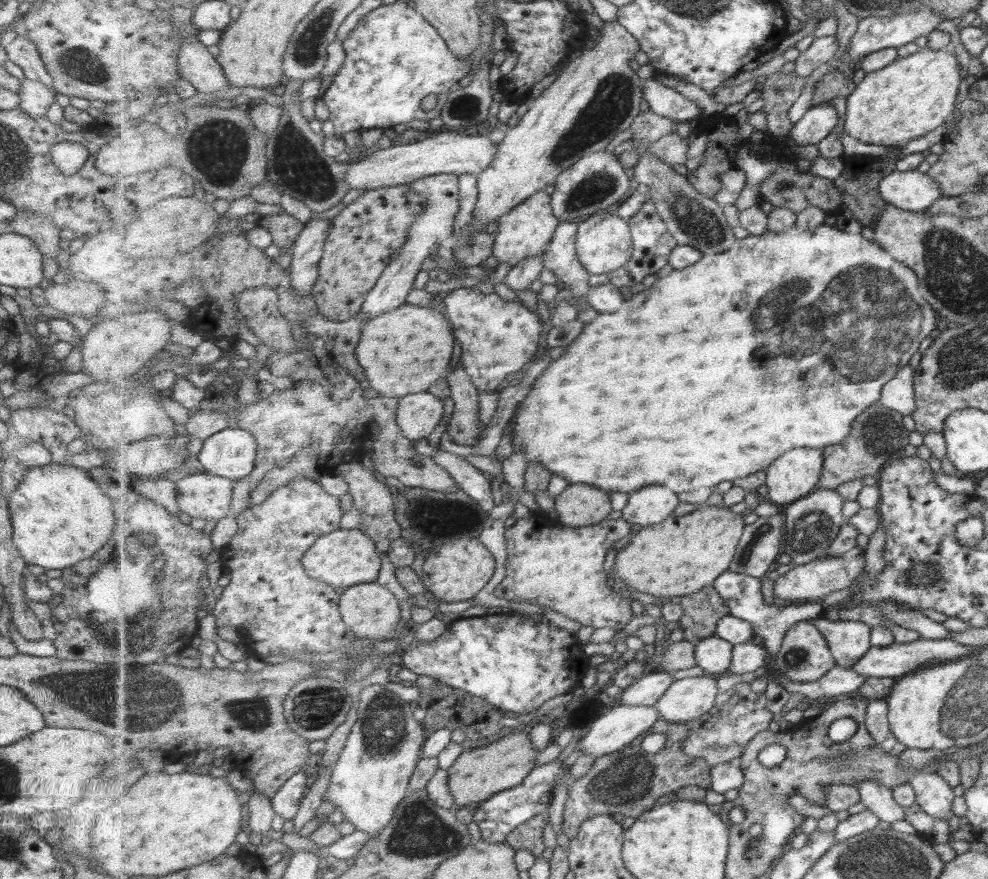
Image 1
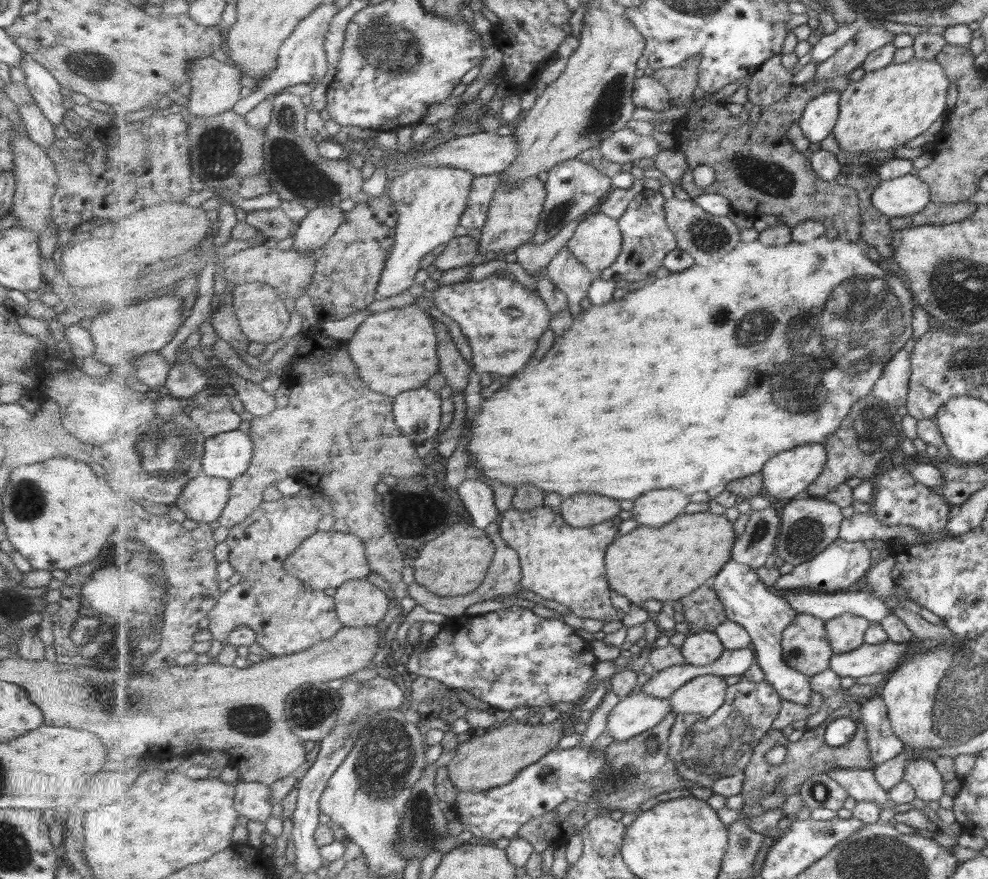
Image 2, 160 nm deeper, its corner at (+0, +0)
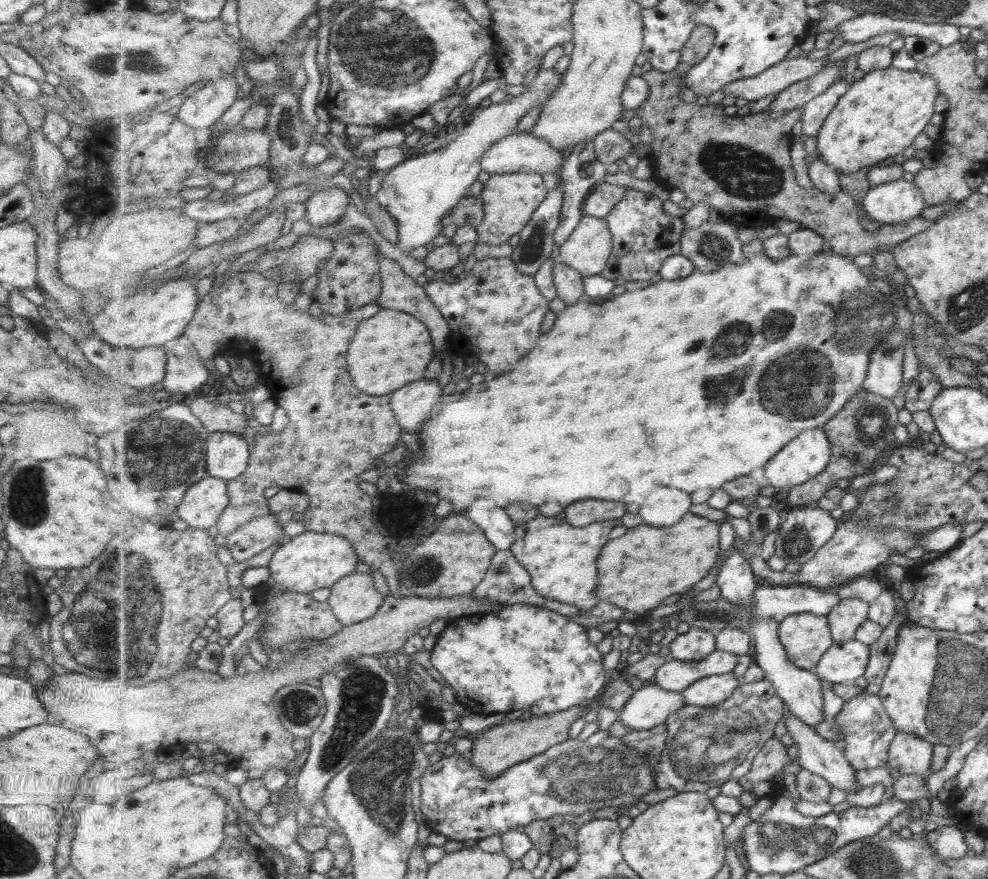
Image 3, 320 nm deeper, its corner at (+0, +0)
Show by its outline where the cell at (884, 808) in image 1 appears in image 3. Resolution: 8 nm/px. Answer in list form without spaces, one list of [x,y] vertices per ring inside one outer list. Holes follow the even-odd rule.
[[[788,708],[784,712],[783,719],[788,734],[796,742],[799,765],[802,769],[825,778],[832,786],[841,788],[848,793],[858,793],[865,790],[865,787],[861,787],[857,783],[857,770],[847,760],[845,750],[839,748],[835,741],[829,741],[817,734],[812,726],[803,722],[803,719],[797,718]]]

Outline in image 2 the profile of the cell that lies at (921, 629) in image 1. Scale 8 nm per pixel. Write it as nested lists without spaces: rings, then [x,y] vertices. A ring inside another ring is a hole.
[[[850,589],[837,593],[787,591],[782,597],[797,612],[815,615],[824,621],[851,613],[880,623],[888,614],[894,614],[877,594],[865,590]]]

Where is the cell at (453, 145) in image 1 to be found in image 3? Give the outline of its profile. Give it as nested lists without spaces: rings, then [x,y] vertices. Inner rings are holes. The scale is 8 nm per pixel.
[[[515,132],[496,142],[482,158],[483,170],[490,175],[505,173],[557,172],[563,154],[550,142],[532,132]]]

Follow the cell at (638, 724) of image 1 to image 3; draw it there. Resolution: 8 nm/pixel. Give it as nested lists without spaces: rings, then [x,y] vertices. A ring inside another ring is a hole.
[[[651,683],[634,692],[620,719],[633,731],[651,730],[669,722],[669,718],[685,705],[682,692],[663,690],[663,687]]]

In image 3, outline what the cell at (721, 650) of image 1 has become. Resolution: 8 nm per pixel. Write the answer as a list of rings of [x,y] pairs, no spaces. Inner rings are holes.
[[[690,628],[669,644],[671,658],[682,661],[700,661],[718,649],[716,635],[703,628]]]

